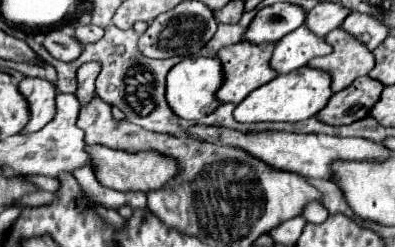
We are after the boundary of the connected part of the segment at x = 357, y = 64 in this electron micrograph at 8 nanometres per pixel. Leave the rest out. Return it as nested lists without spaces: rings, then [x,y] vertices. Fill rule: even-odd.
[[[334,29],[326,35],[326,41],[334,47],[332,53],[316,57],[308,65],[330,71],[334,93],[352,85],[356,77],[368,75],[372,71],[374,55],[354,35],[346,33],[344,29]]]

